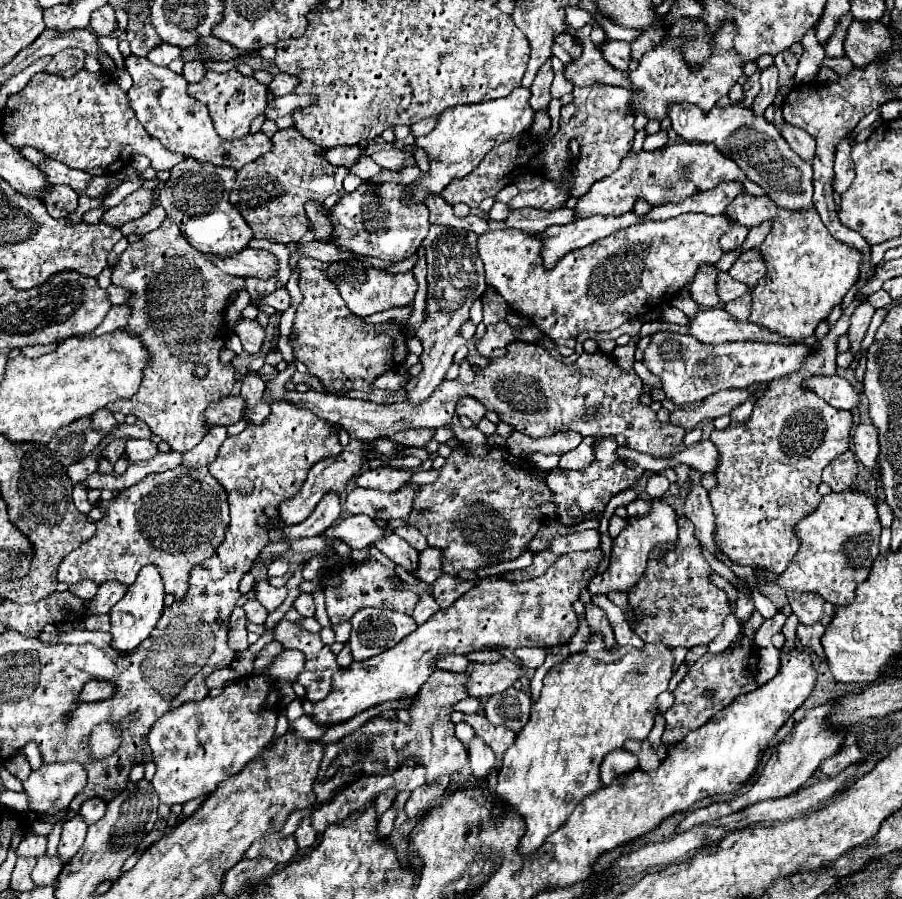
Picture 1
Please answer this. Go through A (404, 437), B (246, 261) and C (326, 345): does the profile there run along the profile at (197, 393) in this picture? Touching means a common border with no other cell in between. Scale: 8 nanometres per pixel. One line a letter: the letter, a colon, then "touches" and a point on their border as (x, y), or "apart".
A: apart
B: touches (223, 271)
C: apart

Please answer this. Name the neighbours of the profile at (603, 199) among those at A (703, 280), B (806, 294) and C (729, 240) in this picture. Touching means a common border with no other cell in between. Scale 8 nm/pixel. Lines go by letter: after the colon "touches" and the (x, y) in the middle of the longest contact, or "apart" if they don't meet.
A: apart
B: touches (753, 193)
C: apart

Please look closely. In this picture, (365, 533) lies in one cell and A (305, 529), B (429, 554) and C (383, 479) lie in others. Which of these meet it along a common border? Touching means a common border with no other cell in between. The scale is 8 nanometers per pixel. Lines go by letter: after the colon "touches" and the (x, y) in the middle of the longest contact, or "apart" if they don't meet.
A: touches (334, 523)
B: apart
C: apart

